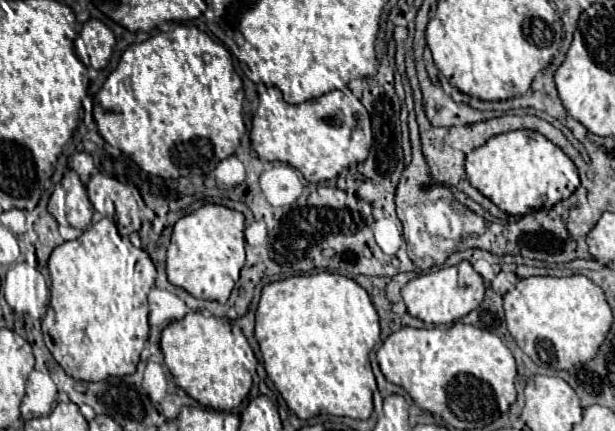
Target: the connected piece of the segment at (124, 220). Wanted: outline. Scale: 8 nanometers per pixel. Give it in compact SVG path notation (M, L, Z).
M97 172L86 189L94 209L113 219L122 236L139 231L142 216L149 221L156 217L154 211L146 206L138 188L131 183L120 183L114 177Z

